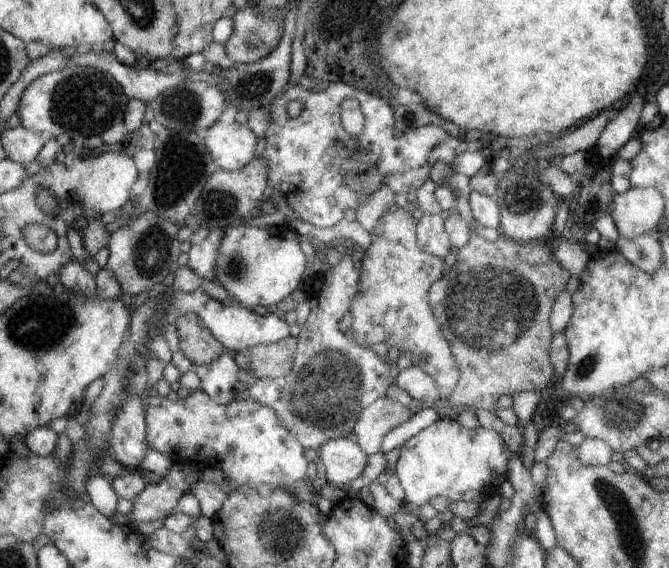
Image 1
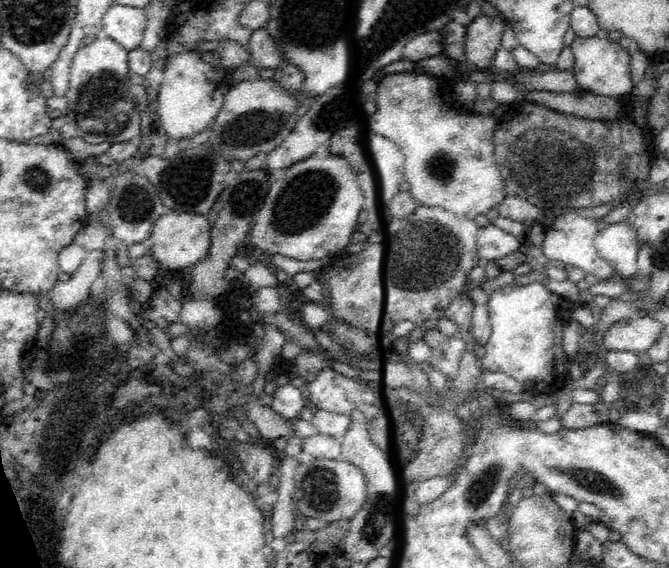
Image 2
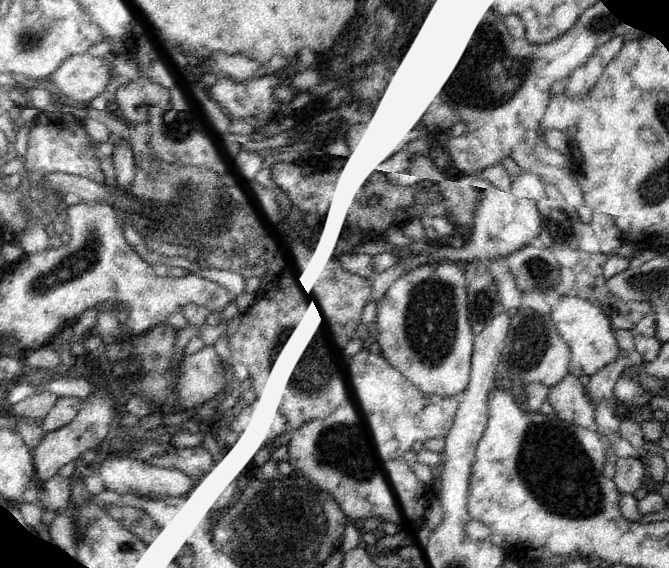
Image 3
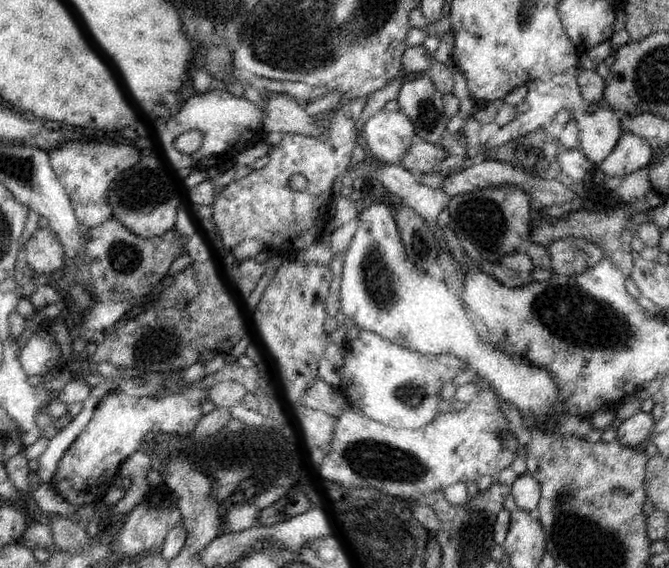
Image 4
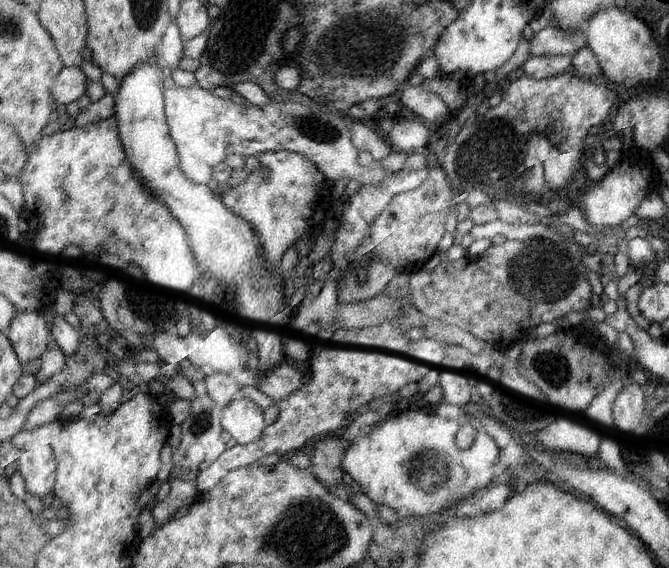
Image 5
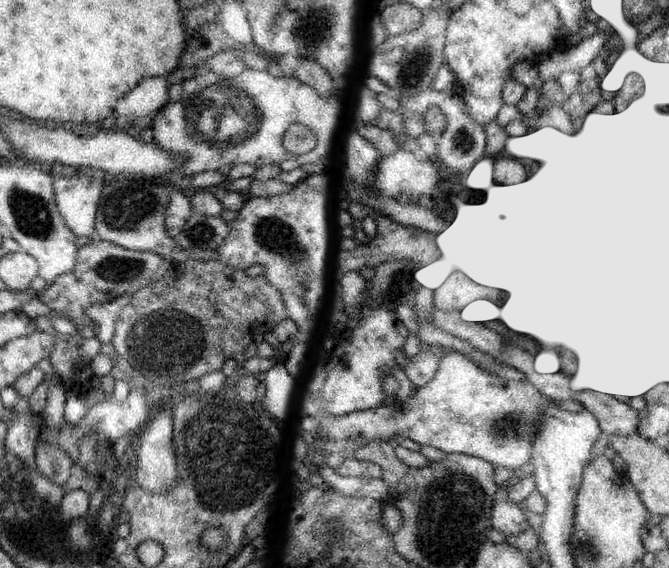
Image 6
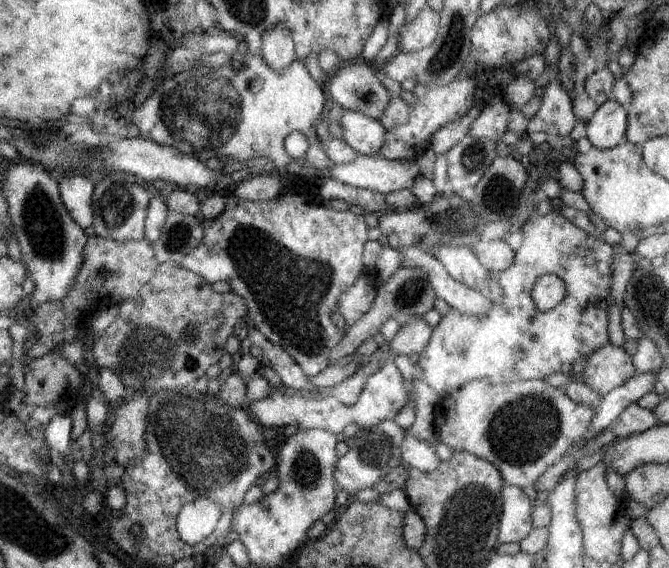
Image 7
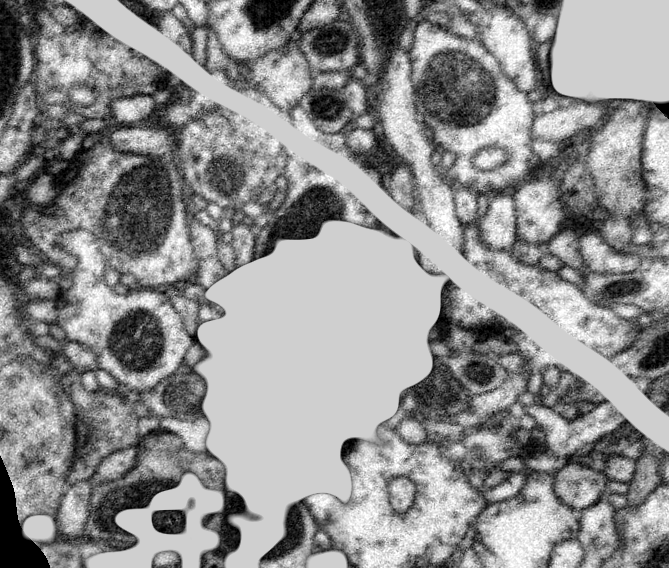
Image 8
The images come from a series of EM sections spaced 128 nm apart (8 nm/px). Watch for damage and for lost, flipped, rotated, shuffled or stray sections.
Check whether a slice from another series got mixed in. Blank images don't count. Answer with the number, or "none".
none

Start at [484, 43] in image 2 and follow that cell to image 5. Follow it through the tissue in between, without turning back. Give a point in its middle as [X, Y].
[193, 18]

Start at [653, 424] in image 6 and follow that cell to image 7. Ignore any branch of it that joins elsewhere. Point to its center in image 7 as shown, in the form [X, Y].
[668, 411]

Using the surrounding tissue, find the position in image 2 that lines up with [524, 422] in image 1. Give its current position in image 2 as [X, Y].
[509, 428]

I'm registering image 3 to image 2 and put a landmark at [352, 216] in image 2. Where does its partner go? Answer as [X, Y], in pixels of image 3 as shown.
[394, 347]

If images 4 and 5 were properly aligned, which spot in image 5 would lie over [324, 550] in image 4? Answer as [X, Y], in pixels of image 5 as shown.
[446, 34]

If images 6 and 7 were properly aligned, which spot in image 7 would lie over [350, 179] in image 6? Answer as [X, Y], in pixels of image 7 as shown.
[370, 183]

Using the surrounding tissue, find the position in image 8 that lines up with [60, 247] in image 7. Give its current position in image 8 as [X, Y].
[273, 8]

